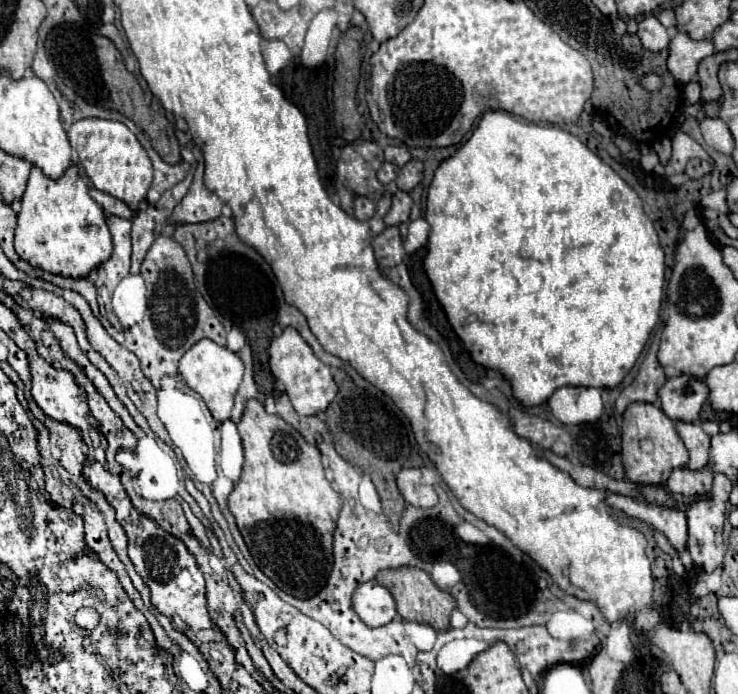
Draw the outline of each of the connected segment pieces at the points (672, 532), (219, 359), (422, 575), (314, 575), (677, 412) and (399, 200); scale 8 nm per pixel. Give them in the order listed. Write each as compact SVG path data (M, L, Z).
M605 495L605 503L609 507L621 509L633 517L639 517L641 521L653 525L657 531L661 531L669 543L681 553L687 549L687 519L683 509L667 509L657 505L645 505L637 503L631 497L621 495Z
M201 339L181 357L179 375L187 383L189 389L193 389L195 393L199 393L203 397L207 409L211 411L211 415L217 421L231 419L233 399L235 399L235 393L237 393L237 389L241 385L241 377L243 377L243 361L239 359L239 355L235 355L227 347L213 343L211 339Z
M415 567L385 569L385 571L377 573L377 583L391 591L391 595L397 603L397 613L405 621L431 625L435 631L447 631L449 629L449 617L451 617L451 611L457 607L457 603L449 593L441 591L425 571L415 569Z
M251 399L247 403L237 429L245 449L241 479L229 495L229 509L237 521L237 527L257 567L279 589L285 589L287 593L293 593L301 599L313 597L327 585L333 567L333 533L335 523L339 519L339 511L343 507L343 499L325 477L325 467L321 463L319 449L315 445L305 443L305 439L281 417L269 415L259 401Z
M671 375L667 383L659 389L659 401L663 413L671 421L697 423L699 411L709 395L703 381L689 375Z
M397 191L393 195L393 205L385 215L385 225L399 225L409 221L409 211L411 211L411 197L403 191Z

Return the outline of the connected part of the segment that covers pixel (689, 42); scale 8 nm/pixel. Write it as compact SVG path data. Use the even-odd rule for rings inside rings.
M677 33L669 45L667 67L677 83L687 85L697 75L697 65L713 53L711 41L695 41L687 33Z

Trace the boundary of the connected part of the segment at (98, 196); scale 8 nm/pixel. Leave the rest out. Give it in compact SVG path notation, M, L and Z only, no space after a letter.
M89 187L89 195L103 207L105 213L117 215L117 217L125 217L125 219L131 219L133 217L133 211L123 201L119 201L119 199L115 199L111 195L105 195L105 193L101 193L101 191L93 189L93 187Z

